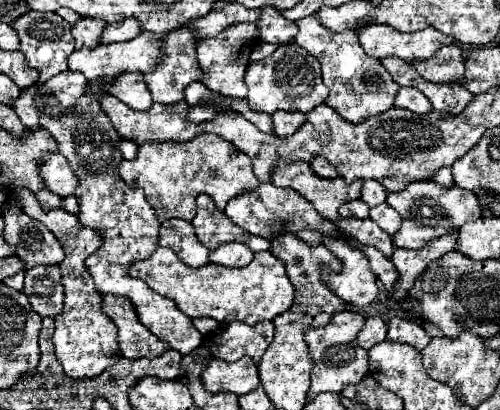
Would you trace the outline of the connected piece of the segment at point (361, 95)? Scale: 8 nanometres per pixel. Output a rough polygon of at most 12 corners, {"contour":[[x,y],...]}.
{"contour":[[314,16],[294,38],[322,64],[326,106],[360,124],[394,106],[400,86],[360,50],[358,32]]}

